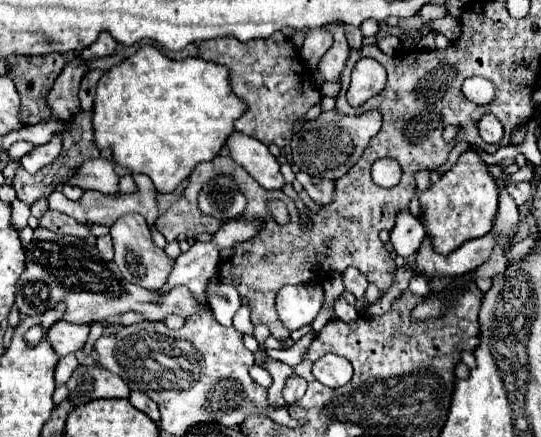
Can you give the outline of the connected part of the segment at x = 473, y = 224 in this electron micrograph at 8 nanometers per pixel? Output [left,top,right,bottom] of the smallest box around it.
[420,160,498,254]

